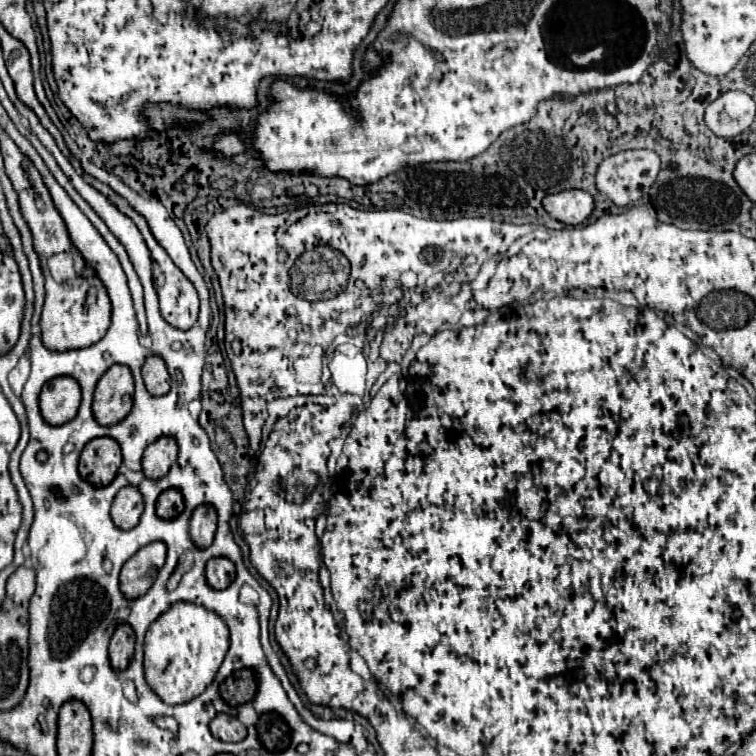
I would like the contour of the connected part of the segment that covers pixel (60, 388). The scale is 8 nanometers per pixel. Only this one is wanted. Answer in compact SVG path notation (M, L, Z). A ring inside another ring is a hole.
M72 377L50 379L40 393L40 413L50 425L64 425L76 417L80 407L80 385Z

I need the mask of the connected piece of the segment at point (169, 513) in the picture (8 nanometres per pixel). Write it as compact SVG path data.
M168 489L158 497L156 503L156 515L162 519L174 519L184 511L184 499L180 495L180 491L176 489Z

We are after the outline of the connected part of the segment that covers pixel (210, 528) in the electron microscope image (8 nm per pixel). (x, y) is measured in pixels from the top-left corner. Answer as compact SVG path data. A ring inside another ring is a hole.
M210 505L198 507L190 517L190 539L198 549L206 549L216 533L216 511Z

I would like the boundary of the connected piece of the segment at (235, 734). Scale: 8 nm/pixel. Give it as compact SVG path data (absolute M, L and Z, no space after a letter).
M224 713L216 715L212 719L212 723L209 724L209 728L212 735L220 741L230 741L230 743L234 741L236 743L236 741L242 741L246 737L246 727L236 717L224 715Z

